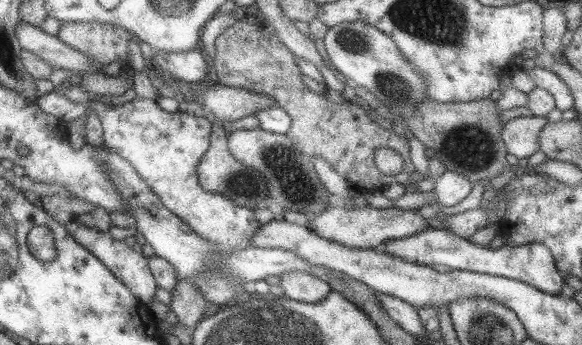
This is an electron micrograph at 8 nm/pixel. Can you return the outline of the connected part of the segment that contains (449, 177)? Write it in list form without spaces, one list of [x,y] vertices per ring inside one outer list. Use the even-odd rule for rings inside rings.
[[[445,170],[433,180],[433,189],[429,195],[435,198],[439,206],[450,207],[462,201],[471,192],[472,186],[460,174]]]

